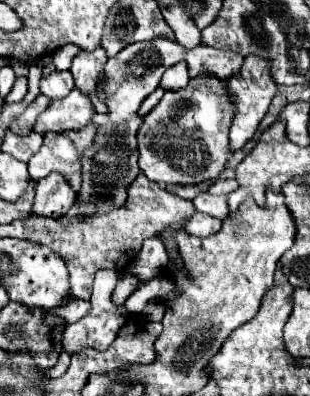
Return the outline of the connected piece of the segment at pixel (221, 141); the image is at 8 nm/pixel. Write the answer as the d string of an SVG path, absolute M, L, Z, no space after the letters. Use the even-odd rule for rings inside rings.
M207 75L191 79L187 87L167 91L159 105L147 117L143 117L143 125L139 131L139 167L151 181L159 185L197 185L219 177L229 159L227 143L229 123L233 119L233 101L229 99L229 95L225 95L221 83L223 81L219 81L217 77Z

